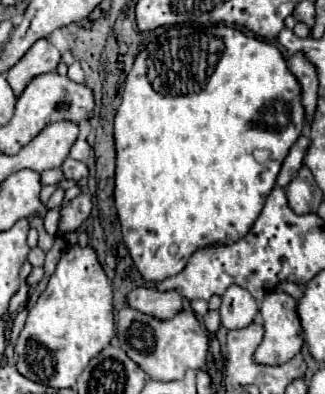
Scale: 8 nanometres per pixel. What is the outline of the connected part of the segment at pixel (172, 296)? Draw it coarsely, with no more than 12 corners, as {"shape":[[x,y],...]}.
{"shape":[[136,287],[128,305],[154,319],[184,309],[178,291]]}

